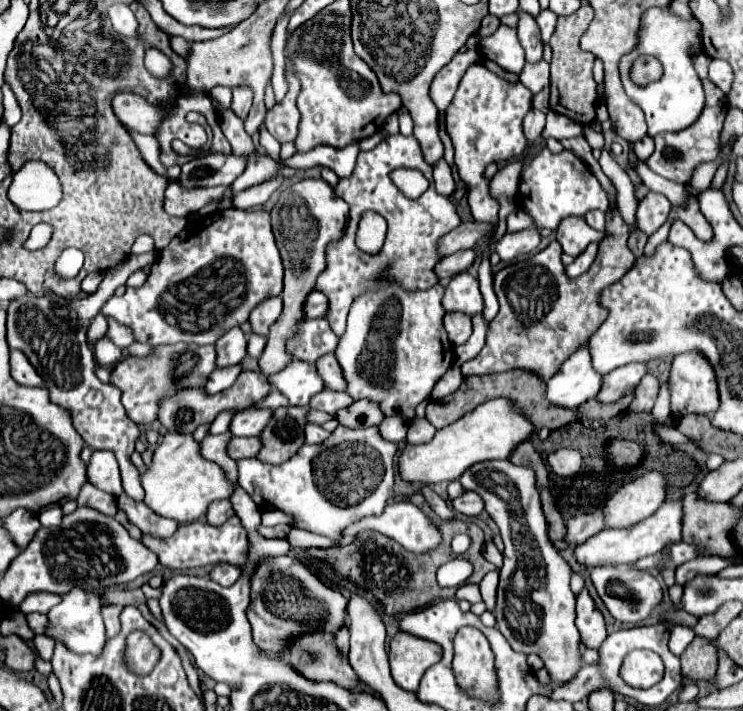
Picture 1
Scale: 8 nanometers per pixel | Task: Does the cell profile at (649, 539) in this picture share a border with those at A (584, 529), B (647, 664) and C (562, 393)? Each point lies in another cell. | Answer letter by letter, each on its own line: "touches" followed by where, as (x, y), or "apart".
A: touches (591, 536)
B: apart
C: apart

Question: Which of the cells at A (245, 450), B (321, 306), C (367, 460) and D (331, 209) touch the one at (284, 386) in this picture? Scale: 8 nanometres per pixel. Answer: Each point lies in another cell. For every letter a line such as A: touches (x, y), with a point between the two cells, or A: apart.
A: apart
B: apart
C: apart
D: touches (281, 370)

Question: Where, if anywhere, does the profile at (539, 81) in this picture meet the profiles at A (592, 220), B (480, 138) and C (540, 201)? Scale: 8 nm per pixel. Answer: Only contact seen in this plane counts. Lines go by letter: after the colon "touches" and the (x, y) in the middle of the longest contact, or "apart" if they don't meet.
A: apart
B: touches (526, 88)
C: apart

